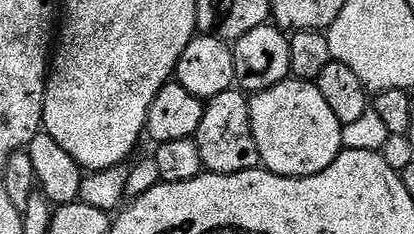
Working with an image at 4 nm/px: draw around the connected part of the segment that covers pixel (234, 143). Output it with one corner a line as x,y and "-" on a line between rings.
232,89
206,100
199,127
193,133
197,149
201,149
204,168
213,175
232,175
256,170
260,166
257,141
253,141
251,100
244,92

